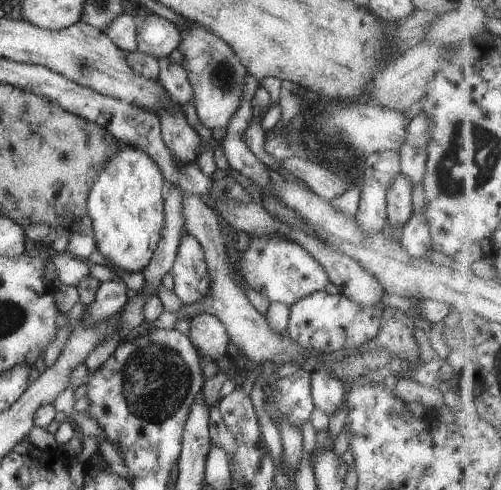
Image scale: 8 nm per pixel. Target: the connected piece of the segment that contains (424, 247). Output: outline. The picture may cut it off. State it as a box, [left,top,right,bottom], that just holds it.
[400,211,431,258]

